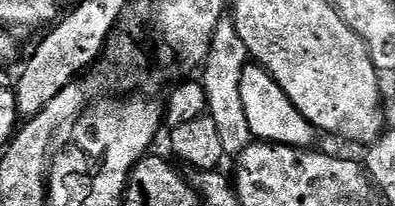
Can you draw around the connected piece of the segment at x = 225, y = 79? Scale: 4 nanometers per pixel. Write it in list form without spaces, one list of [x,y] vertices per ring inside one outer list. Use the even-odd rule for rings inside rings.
[[[224,17],[217,25],[207,47],[207,57],[201,64],[201,82],[207,98],[206,114],[213,117],[221,137],[221,149],[224,156],[234,157],[253,141],[249,120],[245,117],[245,105],[241,101],[241,73],[249,65],[249,56],[245,43],[237,37],[235,22]]]

